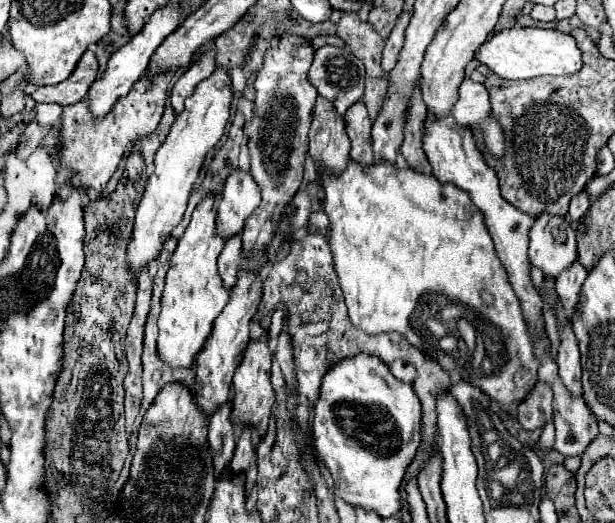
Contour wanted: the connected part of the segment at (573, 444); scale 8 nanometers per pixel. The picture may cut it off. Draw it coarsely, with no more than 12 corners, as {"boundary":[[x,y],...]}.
{"boundary":[[537,341],[539,381],[555,393],[555,451],[581,455],[599,433],[597,419],[557,377],[549,341]]}

